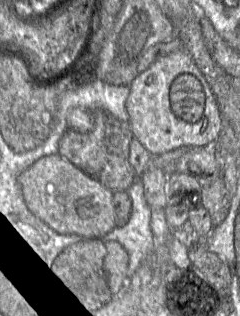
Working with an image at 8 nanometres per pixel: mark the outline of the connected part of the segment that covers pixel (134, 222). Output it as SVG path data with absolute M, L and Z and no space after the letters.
M140 178L127 190L132 200L132 211L128 223L116 226L101 239L117 241L129 255L128 276L141 265L143 259L155 253L156 242L150 226L152 207L147 203L145 190Z

